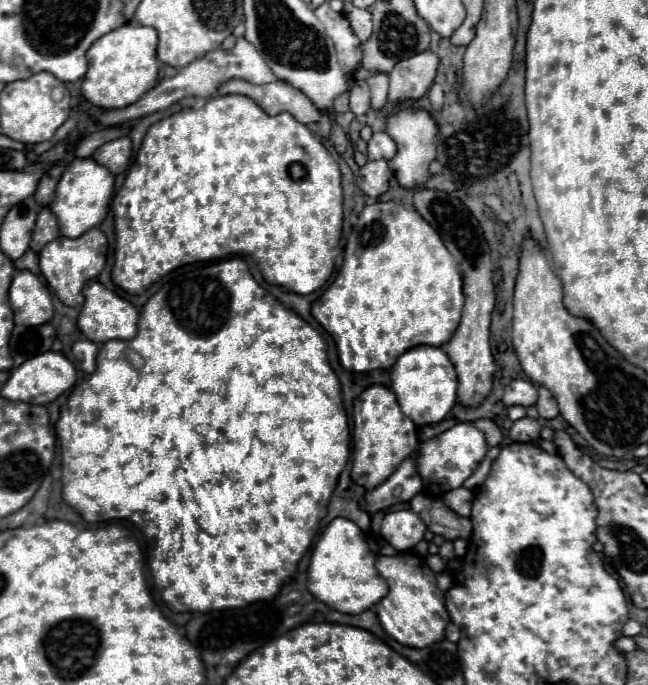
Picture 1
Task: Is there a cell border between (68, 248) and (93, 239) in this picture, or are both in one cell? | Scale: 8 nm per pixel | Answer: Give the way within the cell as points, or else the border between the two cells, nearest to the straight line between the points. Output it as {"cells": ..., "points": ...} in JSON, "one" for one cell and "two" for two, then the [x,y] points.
{"cells":"one","points":[[79,243]]}

